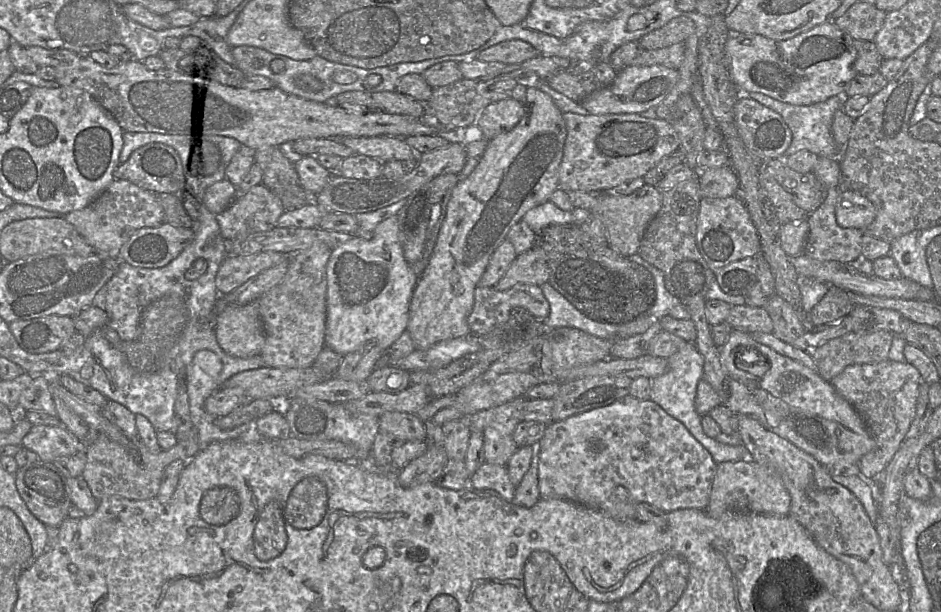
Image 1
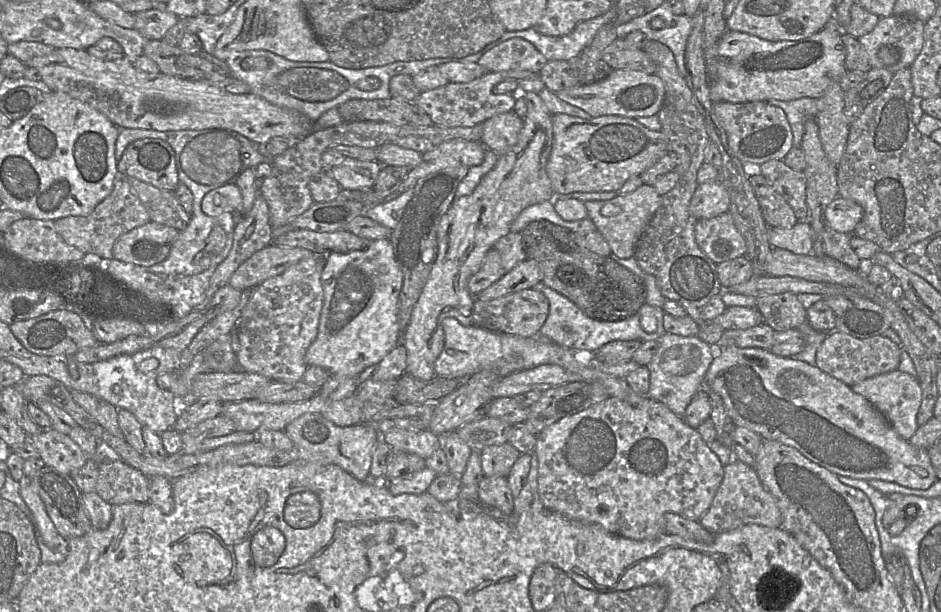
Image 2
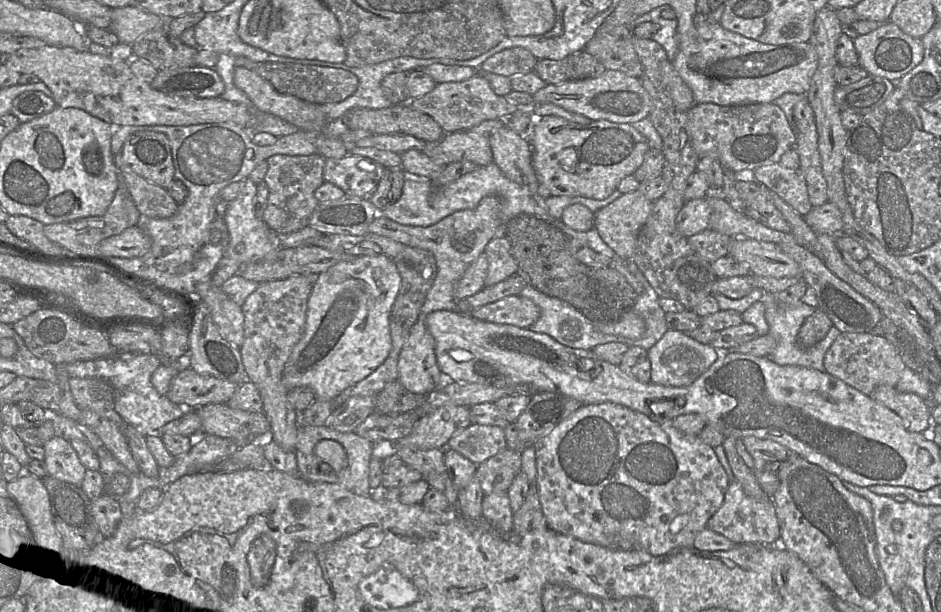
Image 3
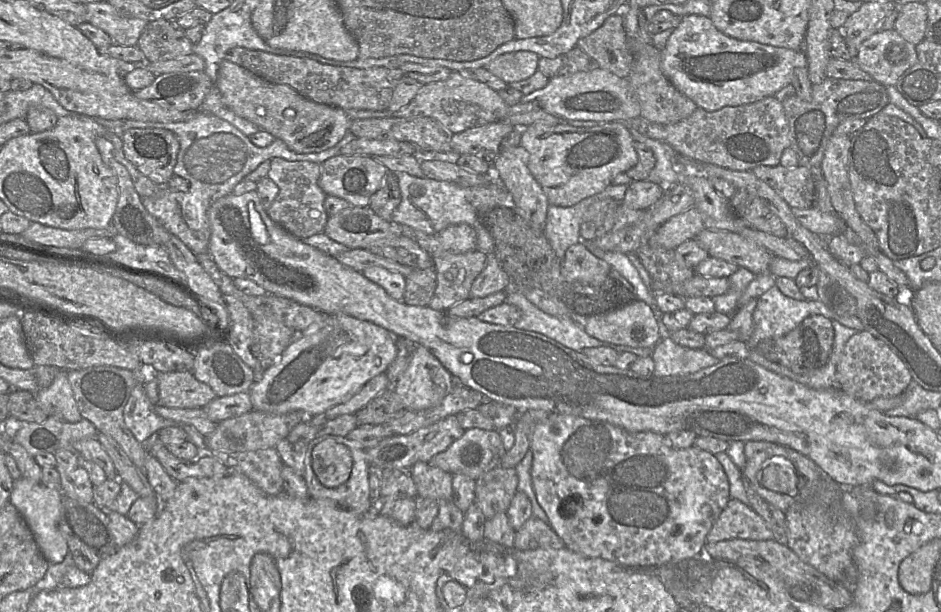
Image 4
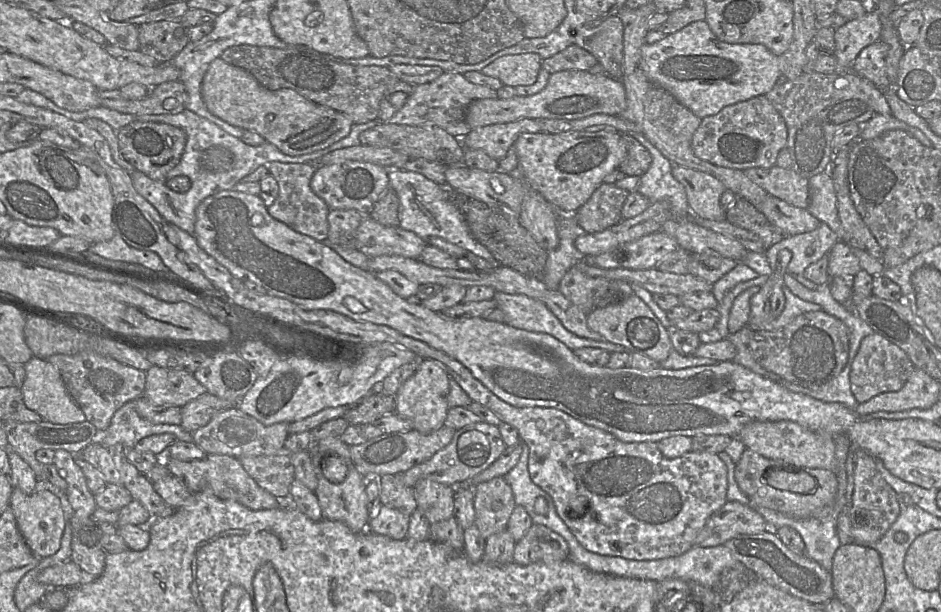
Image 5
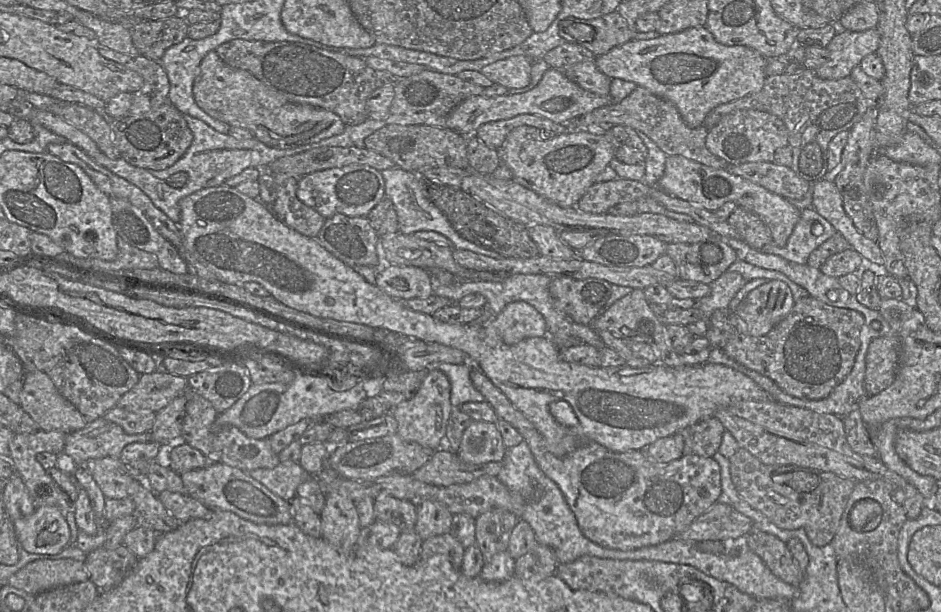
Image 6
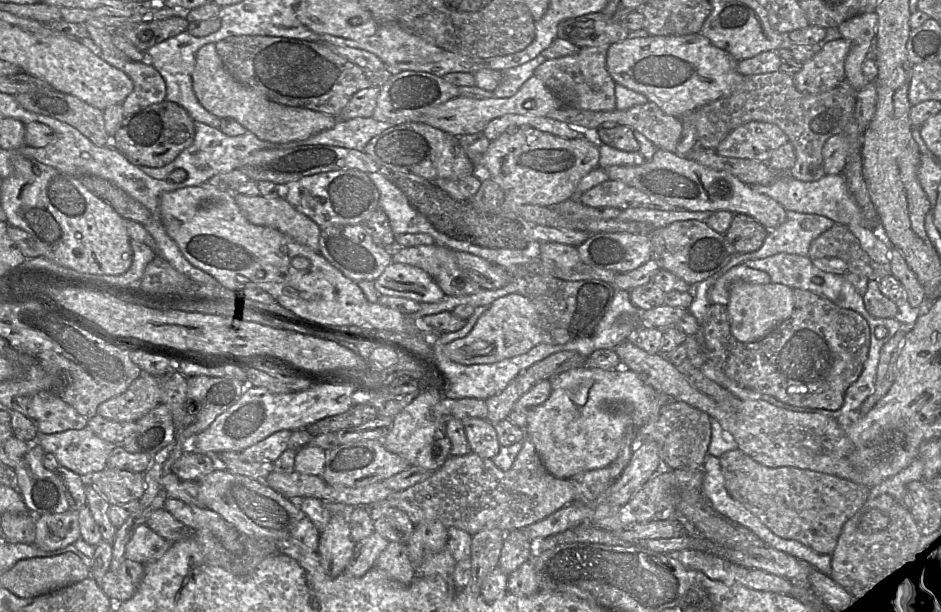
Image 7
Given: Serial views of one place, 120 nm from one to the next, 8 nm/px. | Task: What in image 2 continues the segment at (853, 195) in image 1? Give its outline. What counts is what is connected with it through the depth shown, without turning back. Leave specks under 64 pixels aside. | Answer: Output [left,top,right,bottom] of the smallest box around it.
[825,196,864,234]

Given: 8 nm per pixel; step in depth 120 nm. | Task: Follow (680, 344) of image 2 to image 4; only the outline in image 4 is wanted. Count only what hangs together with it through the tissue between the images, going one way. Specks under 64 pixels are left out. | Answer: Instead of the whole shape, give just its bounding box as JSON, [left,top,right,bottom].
[651,336,719,377]

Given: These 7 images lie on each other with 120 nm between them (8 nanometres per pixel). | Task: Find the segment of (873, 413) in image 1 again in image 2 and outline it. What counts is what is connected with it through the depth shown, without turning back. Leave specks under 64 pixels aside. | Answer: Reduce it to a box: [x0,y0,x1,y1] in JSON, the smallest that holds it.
[851,369,921,440]

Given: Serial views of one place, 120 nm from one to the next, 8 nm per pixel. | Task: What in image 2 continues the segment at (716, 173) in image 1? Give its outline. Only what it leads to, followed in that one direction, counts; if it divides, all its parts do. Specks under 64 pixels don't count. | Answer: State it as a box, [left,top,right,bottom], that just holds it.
[689,180,730,219]

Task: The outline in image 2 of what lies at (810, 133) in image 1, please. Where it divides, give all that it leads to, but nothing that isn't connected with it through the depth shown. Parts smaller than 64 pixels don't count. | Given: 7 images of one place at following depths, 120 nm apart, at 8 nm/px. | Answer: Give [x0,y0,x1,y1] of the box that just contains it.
[769,97,818,147]

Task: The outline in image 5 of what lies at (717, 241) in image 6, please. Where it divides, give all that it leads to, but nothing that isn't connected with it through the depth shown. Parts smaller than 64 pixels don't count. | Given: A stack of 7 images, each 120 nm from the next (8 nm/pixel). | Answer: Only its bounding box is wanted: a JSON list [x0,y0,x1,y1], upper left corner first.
[688,250,738,285]

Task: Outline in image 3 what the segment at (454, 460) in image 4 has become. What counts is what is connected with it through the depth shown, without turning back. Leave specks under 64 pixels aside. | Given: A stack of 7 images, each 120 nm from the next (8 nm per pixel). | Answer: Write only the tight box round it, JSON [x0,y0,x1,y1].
[445,424,507,466]

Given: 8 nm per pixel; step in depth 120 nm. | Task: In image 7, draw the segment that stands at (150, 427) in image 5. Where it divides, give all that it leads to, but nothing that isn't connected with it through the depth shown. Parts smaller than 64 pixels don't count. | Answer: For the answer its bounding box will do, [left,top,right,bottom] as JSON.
[26,426,117,481]

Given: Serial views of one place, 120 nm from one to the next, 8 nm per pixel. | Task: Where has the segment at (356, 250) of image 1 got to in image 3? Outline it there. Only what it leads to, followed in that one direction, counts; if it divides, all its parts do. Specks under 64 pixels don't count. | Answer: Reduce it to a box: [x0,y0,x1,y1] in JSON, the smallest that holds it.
[282,255,401,401]

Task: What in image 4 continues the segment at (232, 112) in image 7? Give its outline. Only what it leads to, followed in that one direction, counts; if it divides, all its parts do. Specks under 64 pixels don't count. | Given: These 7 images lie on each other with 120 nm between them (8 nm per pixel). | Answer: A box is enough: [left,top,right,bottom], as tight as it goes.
[214,61,351,153]

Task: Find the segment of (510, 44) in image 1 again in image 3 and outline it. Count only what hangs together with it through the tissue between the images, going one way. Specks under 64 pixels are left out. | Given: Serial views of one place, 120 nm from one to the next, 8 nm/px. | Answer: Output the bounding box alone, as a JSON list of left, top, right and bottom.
[480,47,537,78]

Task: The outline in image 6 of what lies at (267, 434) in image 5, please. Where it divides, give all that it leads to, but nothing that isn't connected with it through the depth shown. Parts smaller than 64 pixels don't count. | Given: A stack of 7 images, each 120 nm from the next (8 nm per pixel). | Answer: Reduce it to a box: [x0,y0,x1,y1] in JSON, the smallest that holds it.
[180,388,280,473]

